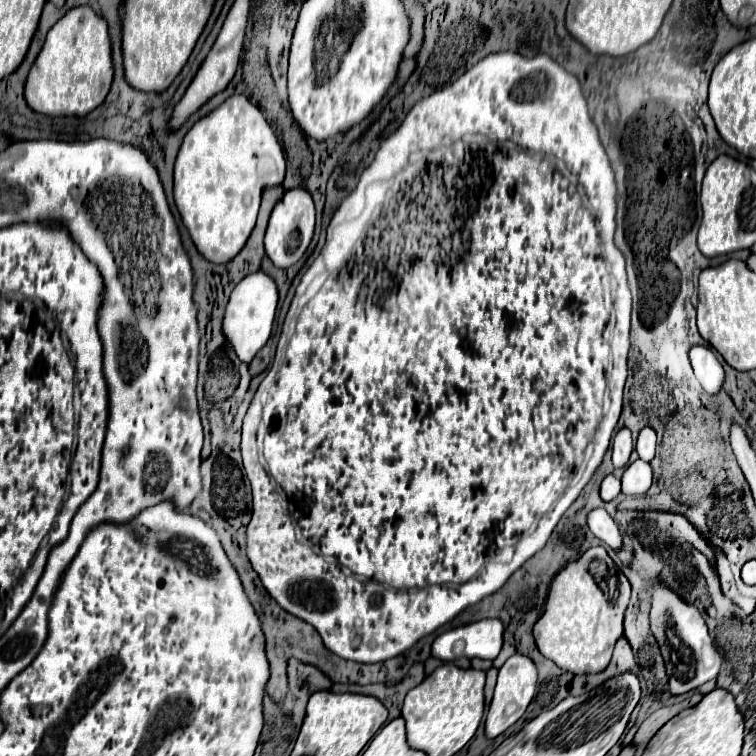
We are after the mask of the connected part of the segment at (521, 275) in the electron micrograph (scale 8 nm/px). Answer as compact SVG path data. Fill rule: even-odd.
M503 51L503 53L487 55L477 65L467 69L455 83L451 83L451 85L435 91L433 95L417 101L415 107L407 113L401 127L381 143L373 163L363 171L353 193L341 202L334 213L327 227L324 247L296 288L267 377L259 385L243 419L240 450L244 471L251 484L253 498L251 523L247 527L247 557L249 557L253 569L257 571L263 587L269 591L269 595L291 615L311 623L319 631L325 647L329 651L333 651L335 655L339 655L341 659L351 659L357 663L379 663L379 661L387 661L391 657L397 657L403 651L407 651L409 647L413 647L421 637L431 635L441 625L451 621L465 607L471 607L471 605L479 603L481 599L497 593L507 583L507 579L527 559L531 559L537 551L541 551L545 547L545 543L551 537L559 519L565 515L565 511L579 497L583 487L589 483L589 479L593 477L593 473L601 465L603 455L609 449L611 435L613 435L617 421L619 421L619 415L621 415L623 385L625 385L625 379L629 375L627 355L631 349L632 295L627 281L625 257L614 243L617 197L615 171L611 169L611 161L609 161L607 151L599 139L597 125L593 123L593 119L589 115L587 99L583 95L579 79L573 73L569 73L563 65L559 65L555 59L547 57L545 53L537 53L535 57L523 57L521 53L515 53L515 51ZM467 135L471 135L471 137L479 135L479 137L475 137L475 141L479 141L479 149L483 149L483 153L479 153L479 157L475 157L475 153L467 153L467 157L463 157L463 161L447 161L447 153L459 153L459 149L455 149L455 145L459 145L459 141L463 141L463 137L467 137Z

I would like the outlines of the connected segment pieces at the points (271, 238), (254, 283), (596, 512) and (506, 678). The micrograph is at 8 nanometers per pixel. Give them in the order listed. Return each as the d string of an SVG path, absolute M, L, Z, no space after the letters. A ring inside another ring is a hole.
M301 187L285 191L283 199L275 205L275 209L271 213L269 227L265 233L265 251L267 251L269 259L273 261L273 265L287 269L293 263L297 263L311 243L313 227L315 227L315 207L313 207L311 195Z
M259 271L259 273L251 273L247 275L231 293L231 299L227 303L225 309L225 319L223 319L223 333L227 337L227 341L233 345L237 357L245 363L251 363L251 359L257 355L257 351L267 343L267 339L271 337L271 329L273 329L273 319L275 319L275 311L277 311L277 285L275 281Z
M593 509L587 517L587 525L595 537L599 537L605 545L609 545L615 553L623 549L623 537L619 525L609 517L605 509Z
M513 655L509 661L505 661L505 665L499 669L499 679L497 679L495 695L493 695L491 707L487 711L485 735L489 739L495 739L503 731L507 731L515 721L519 721L523 717L525 709L529 707L531 699L535 697L535 689L537 689L537 669L535 669L535 663L529 657Z

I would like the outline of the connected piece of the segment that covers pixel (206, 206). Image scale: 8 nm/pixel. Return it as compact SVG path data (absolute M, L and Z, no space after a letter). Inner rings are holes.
M233 95L183 137L175 161L175 205L189 235L207 261L231 261L249 239L261 193L285 179L285 153L263 113L245 97Z

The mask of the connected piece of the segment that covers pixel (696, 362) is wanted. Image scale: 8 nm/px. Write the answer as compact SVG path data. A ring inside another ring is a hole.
M691 347L689 353L695 377L703 385L703 389L711 395L717 395L725 383L725 371L723 365L717 361L715 353L709 347Z

